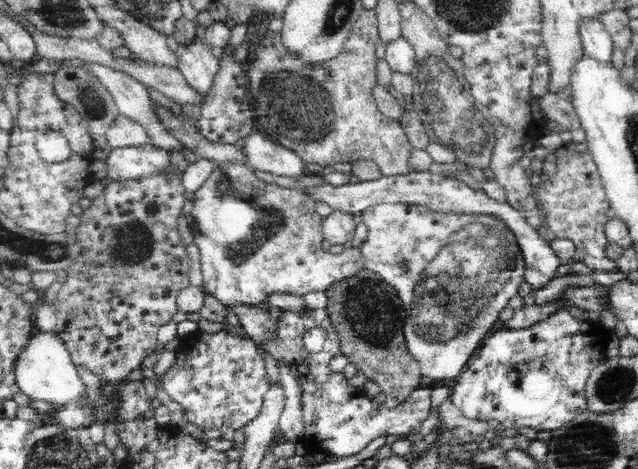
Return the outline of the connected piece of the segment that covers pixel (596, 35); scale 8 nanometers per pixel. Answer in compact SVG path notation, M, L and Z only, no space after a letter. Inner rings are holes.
M586 19L579 25L584 54L592 60L611 62L614 43L599 19Z

